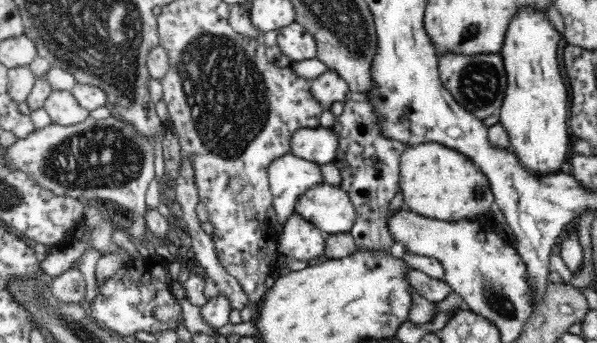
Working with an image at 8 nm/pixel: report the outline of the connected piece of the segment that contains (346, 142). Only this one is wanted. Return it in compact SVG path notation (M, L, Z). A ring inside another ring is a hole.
M350 98L345 102L344 111L334 118L330 131L338 137L338 150L332 164L338 168L341 176L340 186L349 194L356 211L356 220L351 228L357 249L362 251L384 251L392 257L400 252L390 229L387 227L388 205L399 192L399 168L401 156L406 144L382 137L376 127L376 115L368 101L354 102Z

